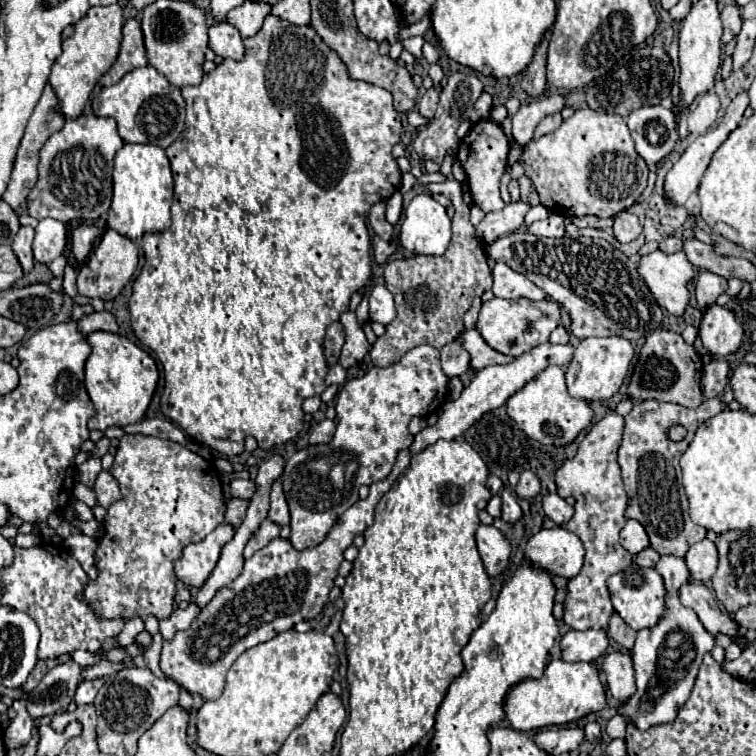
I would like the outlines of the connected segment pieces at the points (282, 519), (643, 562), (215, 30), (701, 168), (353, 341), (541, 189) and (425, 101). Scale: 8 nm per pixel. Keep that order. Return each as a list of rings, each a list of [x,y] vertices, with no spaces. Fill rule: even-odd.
[[[276,481],[272,485],[272,493],[270,493],[270,513],[268,519],[274,521],[276,525],[288,525],[290,523],[290,513],[288,513],[288,503],[282,491],[282,483]]]
[[[652,547],[634,555],[634,563],[640,565],[640,567],[654,567],[658,563],[658,559],[660,559],[660,555]]]
[[[230,23],[210,25],[208,45],[218,57],[234,59],[234,61],[244,59],[244,39],[242,39],[240,31]]]
[[[746,91],[740,93],[740,95],[736,95],[736,97],[732,99],[732,103],[726,107],[724,117],[722,117],[720,123],[714,127],[714,131],[708,131],[706,135],[694,139],[694,141],[688,145],[688,149],[682,153],[682,157],[674,163],[674,167],[668,171],[668,175],[666,175],[666,183],[664,183],[666,197],[668,197],[672,203],[676,203],[676,205],[686,203],[686,199],[690,197],[690,193],[698,189],[698,183],[700,183],[704,171],[708,169],[712,155],[714,155],[716,149],[728,139],[728,135],[740,125],[740,121],[742,121],[742,117],[744,117],[744,111],[746,111],[748,103],[750,103],[750,101],[748,101],[748,93],[746,93]]]
[[[354,311],[344,313],[340,317],[340,323],[346,329],[346,343],[344,343],[342,353],[340,353],[340,365],[348,369],[366,357],[366,353],[370,351],[370,343],[366,341],[364,331],[360,329],[360,325],[356,321]]]
[[[576,109],[556,131],[528,143],[520,163],[534,183],[540,203],[564,217],[612,217],[632,207],[648,181],[648,167],[634,151],[626,119],[592,109]]]
[[[436,87],[428,89],[428,91],[422,95],[420,103],[418,103],[418,111],[420,111],[426,119],[432,119],[434,113],[436,113],[436,107],[438,107],[438,99],[440,99],[440,91],[438,91]]]

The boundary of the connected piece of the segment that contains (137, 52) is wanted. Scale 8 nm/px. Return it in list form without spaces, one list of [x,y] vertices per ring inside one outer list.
[[[138,17],[128,19],[123,25],[122,34],[118,59],[110,67],[110,71],[104,73],[104,77],[100,79],[100,85],[114,85],[122,79],[124,73],[128,73],[136,67],[146,67],[148,65],[146,47],[144,47],[144,33],[140,29],[140,19]]]

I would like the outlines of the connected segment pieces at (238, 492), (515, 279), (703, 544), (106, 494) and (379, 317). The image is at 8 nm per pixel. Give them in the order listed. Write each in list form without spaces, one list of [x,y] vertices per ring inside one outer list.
[[[234,479],[230,483],[230,493],[240,499],[250,499],[252,493],[256,491],[256,485],[252,479]]]
[[[496,265],[492,271],[494,277],[494,295],[502,297],[502,299],[530,299],[530,301],[542,301],[546,299],[546,293],[532,285],[532,281],[528,281],[524,275],[518,275],[516,271],[512,271],[508,265]]]
[[[702,539],[690,547],[684,557],[692,579],[696,581],[710,581],[718,567],[718,551],[710,539]]]
[[[100,471],[100,473],[98,473],[92,491],[94,491],[94,495],[96,495],[98,505],[104,507],[104,509],[110,507],[114,501],[118,501],[118,499],[122,497],[116,479],[114,479],[108,471]]]
[[[376,285],[370,291],[370,321],[388,325],[396,317],[394,297],[384,285]]]

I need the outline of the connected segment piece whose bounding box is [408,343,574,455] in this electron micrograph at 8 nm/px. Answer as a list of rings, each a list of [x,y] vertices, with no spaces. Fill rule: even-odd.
[[[544,343],[544,345],[538,345],[534,349],[530,349],[528,353],[516,357],[512,363],[508,365],[492,365],[492,367],[486,367],[482,371],[478,371],[472,379],[472,383],[462,391],[462,395],[452,401],[452,403],[446,403],[444,405],[444,411],[442,415],[438,417],[436,425],[428,425],[426,429],[422,429],[420,433],[414,435],[414,441],[412,445],[408,447],[410,455],[416,455],[416,453],[422,453],[428,445],[434,445],[438,439],[456,439],[460,437],[476,419],[480,419],[484,413],[488,411],[494,411],[498,407],[502,407],[518,389],[522,389],[530,379],[534,379],[542,369],[546,369],[548,365],[560,365],[560,367],[566,367],[570,361],[572,361],[572,353],[574,353],[574,347],[572,345],[552,345],[552,343]]]

